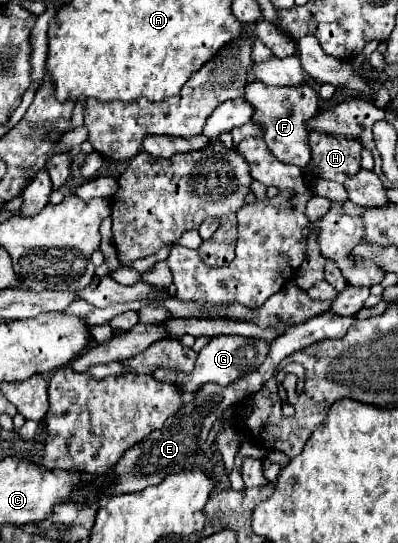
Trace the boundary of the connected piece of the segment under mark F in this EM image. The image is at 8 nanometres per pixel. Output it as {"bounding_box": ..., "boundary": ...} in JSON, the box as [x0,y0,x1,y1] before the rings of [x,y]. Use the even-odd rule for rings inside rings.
{"bounding_box":[246,81,320,169],"boundary":[[[252,81],[246,85],[246,101],[254,107],[252,121],[256,121],[262,127],[262,137],[268,145],[268,149],[274,153],[276,159],[298,165],[300,169],[306,169],[310,161],[310,149],[308,149],[308,121],[314,119],[320,113],[320,97],[310,87],[277,87],[264,85],[262,81]]]}

